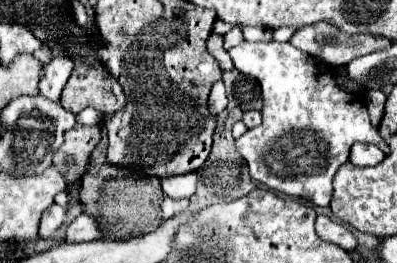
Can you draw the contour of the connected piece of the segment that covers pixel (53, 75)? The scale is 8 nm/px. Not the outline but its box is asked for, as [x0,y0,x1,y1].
[39,56,73,100]

